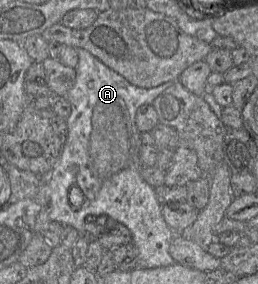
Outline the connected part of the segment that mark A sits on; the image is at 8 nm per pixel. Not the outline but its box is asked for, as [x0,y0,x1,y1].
[47,48,175,268]

